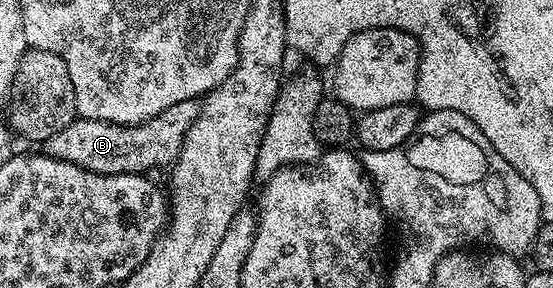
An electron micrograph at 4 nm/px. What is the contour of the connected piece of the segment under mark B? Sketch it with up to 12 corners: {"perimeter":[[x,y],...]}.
{"perimeter":[[201,102],[137,125],[77,116],[47,156],[102,175],[171,167]]}

